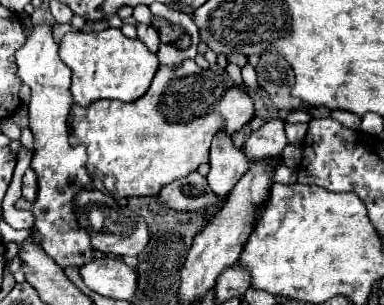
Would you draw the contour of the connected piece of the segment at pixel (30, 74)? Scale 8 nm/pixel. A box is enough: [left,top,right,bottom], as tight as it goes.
[16,23,94,267]

